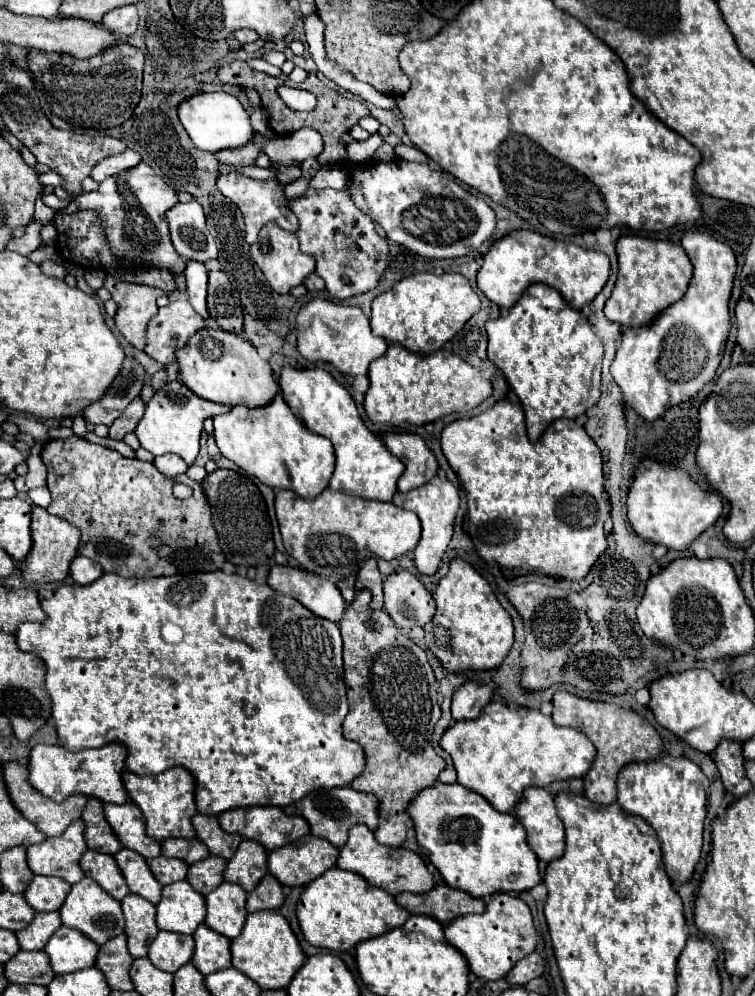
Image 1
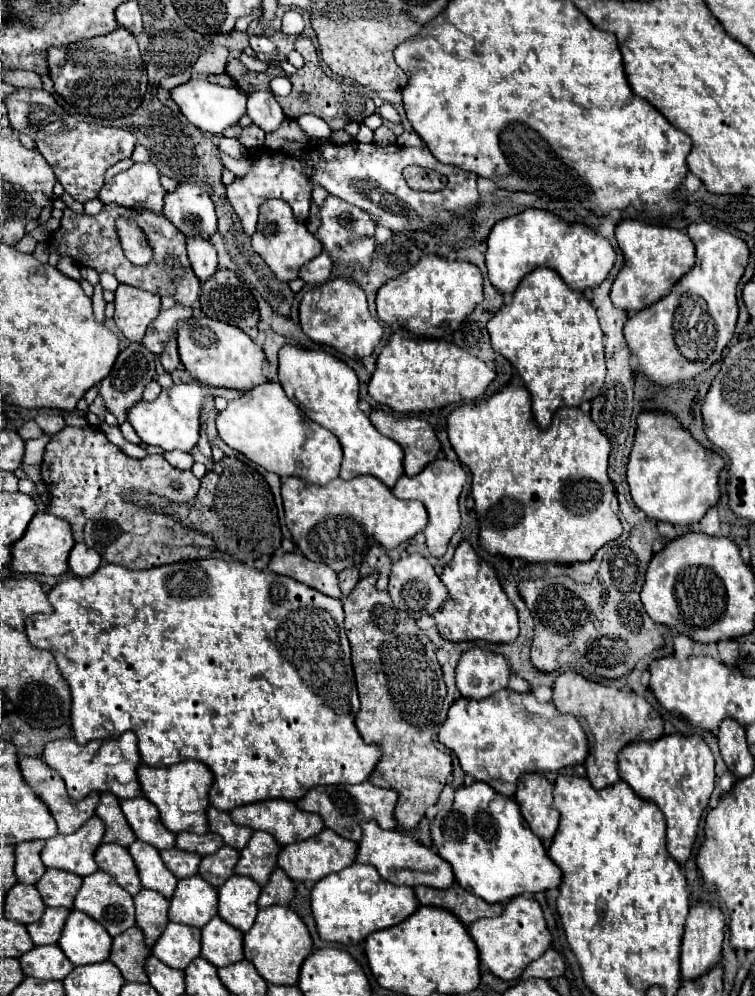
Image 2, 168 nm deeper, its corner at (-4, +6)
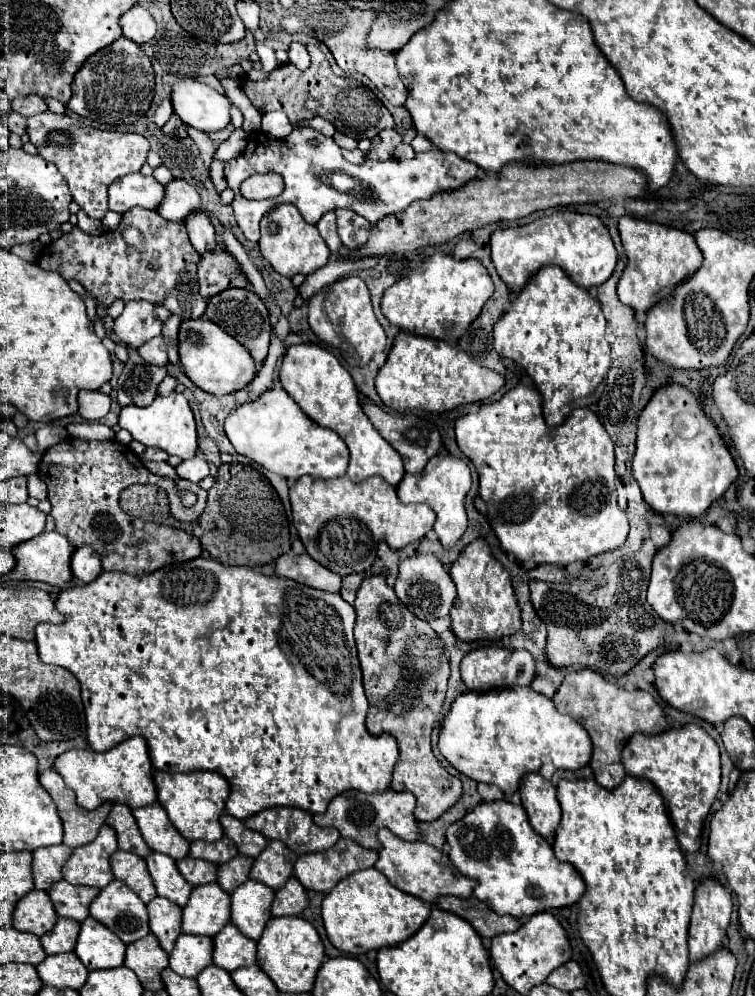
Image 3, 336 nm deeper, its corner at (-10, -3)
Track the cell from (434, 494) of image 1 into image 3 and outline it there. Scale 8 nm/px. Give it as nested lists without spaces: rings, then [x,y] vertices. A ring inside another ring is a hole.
[[[440,453],[424,467],[422,473],[404,475],[400,485],[396,487],[396,493],[402,503],[426,503],[436,513],[434,531],[436,531],[442,547],[452,549],[468,527],[464,497],[470,491],[470,483],[472,483],[470,467],[458,457],[452,457],[448,453]]]

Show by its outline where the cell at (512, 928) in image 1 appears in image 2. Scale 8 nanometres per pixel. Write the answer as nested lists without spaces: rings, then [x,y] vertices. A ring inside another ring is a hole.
[[[516,896],[510,902],[506,902],[502,916],[480,918],[478,922],[470,924],[468,932],[478,946],[480,962],[486,964],[490,972],[502,980],[520,978],[524,968],[532,960],[538,960],[552,944],[552,934],[546,926],[540,904],[534,898],[526,898],[526,896]]]

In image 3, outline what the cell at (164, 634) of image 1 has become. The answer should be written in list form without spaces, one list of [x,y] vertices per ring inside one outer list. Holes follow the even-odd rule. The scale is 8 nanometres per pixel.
[[[198,557],[186,563],[162,567],[150,575],[126,575],[118,571],[104,571],[88,585],[68,587],[56,599],[56,609],[66,617],[62,625],[41,623],[36,627],[36,647],[44,663],[54,663],[68,669],[82,687],[82,703],[86,713],[86,735],[94,751],[108,751],[114,745],[142,735],[148,743],[150,759],[156,769],[166,773],[186,771],[216,771],[230,783],[230,797],[226,811],[244,821],[258,811],[270,807],[300,807],[310,813],[326,811],[332,797],[342,791],[356,789],[362,793],[380,793],[390,787],[392,771],[398,761],[398,747],[392,735],[370,735],[364,727],[368,701],[362,689],[362,673],[352,637],[354,607],[348,605],[338,593],[318,591],[300,585],[292,579],[266,577],[250,567],[228,567],[212,557]]]

